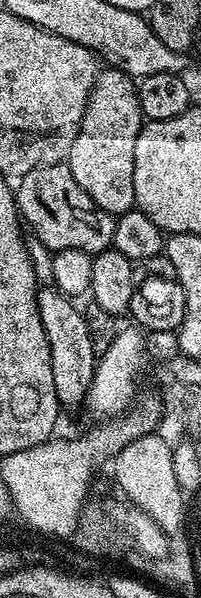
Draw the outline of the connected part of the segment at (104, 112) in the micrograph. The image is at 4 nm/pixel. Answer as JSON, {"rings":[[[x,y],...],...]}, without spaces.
{"rings":[[[112,67],[98,72],[67,164],[71,175],[75,175],[75,183],[79,183],[79,187],[83,187],[103,211],[120,215],[134,208],[135,139],[139,139],[142,124],[137,81]]]}

